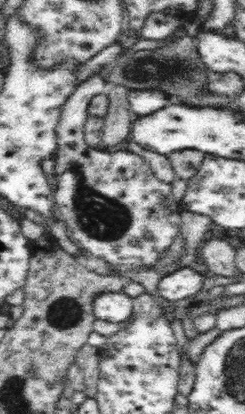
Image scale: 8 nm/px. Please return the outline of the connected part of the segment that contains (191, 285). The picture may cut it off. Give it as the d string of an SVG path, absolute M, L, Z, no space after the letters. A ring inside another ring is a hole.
M184 267L160 279L158 290L166 300L184 300L198 294L202 288L202 274L190 267Z

